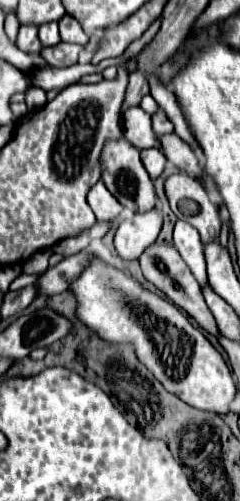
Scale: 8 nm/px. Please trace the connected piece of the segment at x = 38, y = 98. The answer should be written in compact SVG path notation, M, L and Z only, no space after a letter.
M29 86L29 88L27 88L27 92L25 92L25 104L27 104L27 108L29 108L31 112L37 110L37 108L41 108L45 102L47 102L45 90L41 90L41 88L37 88L37 86Z

